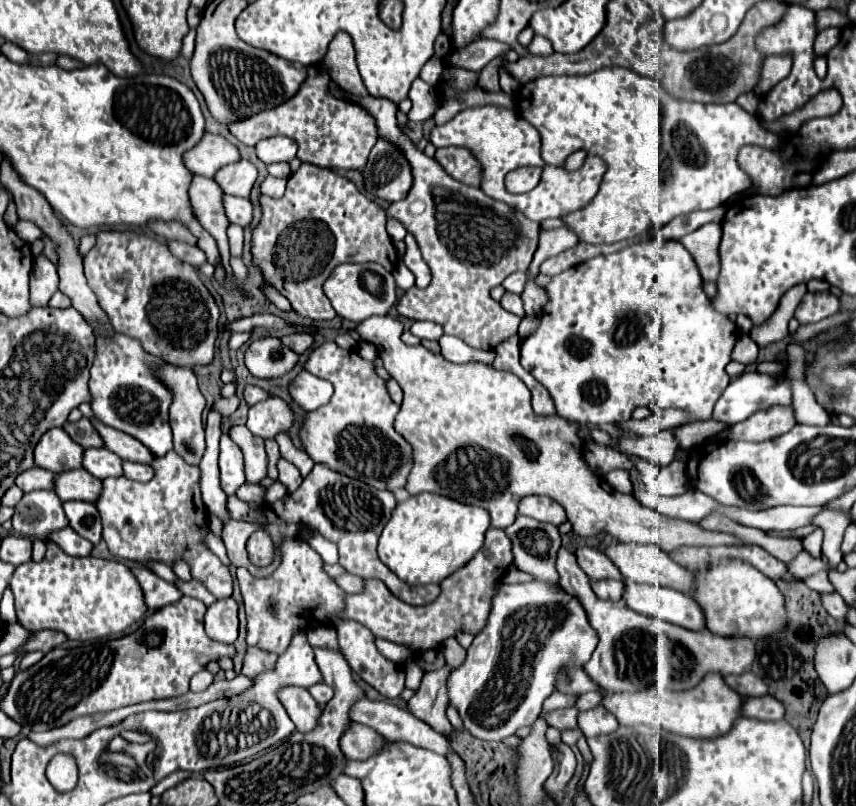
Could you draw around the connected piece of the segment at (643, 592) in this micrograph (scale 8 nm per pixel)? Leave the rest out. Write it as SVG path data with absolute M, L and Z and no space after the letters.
M625 584L623 600L631 610L639 614L661 618L665 622L689 630L705 628L705 618L697 602L691 600L691 596L677 592L673 588L649 584Z

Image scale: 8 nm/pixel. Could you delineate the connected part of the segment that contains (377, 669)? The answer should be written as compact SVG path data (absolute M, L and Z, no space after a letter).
M339 620L339 624L337 624L337 640L339 640L339 646L341 646L343 658L349 664L357 662L357 674L359 674L361 680L365 680L369 686L373 686L385 698L399 698L401 690L405 688L405 670L403 670L403 666L383 658L377 652L375 642L373 642L375 638L365 626L361 626L361 624L353 622L353 620Z

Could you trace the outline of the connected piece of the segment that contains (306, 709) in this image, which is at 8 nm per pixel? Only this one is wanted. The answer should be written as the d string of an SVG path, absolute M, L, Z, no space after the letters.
M285 686L277 690L277 698L285 706L289 718L301 732L309 732L317 724L317 716L321 714L321 708L315 704L311 694L305 688L299 686Z

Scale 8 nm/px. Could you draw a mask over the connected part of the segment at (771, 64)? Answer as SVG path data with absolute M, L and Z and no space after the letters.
M781 54L781 56L769 56L763 64L763 72L761 72L761 80L755 88L755 92L761 96L761 94L767 94L777 82L781 82L785 76L789 76L791 72L791 56L789 54Z

